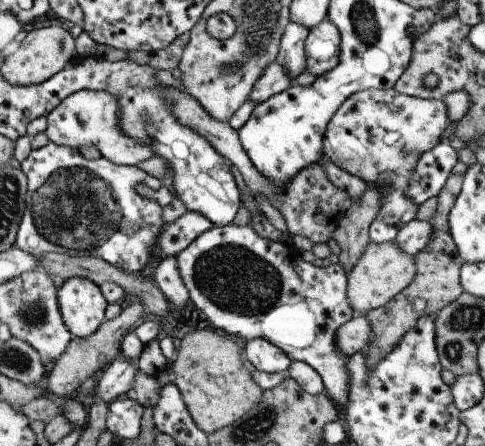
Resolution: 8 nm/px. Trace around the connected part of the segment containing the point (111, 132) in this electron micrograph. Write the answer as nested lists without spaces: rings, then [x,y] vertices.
[[[90,89],[80,90],[68,96],[68,98],[64,98],[46,116],[46,136],[55,144],[70,146],[76,148],[76,150],[79,150],[82,146],[96,146],[103,158],[116,165],[135,166],[144,162],[144,160],[148,160],[148,158],[154,157],[154,152],[150,150],[150,146],[122,134],[120,122],[118,122],[118,112],[120,112],[118,106],[120,104],[118,104],[116,98],[112,97],[112,94]]]

